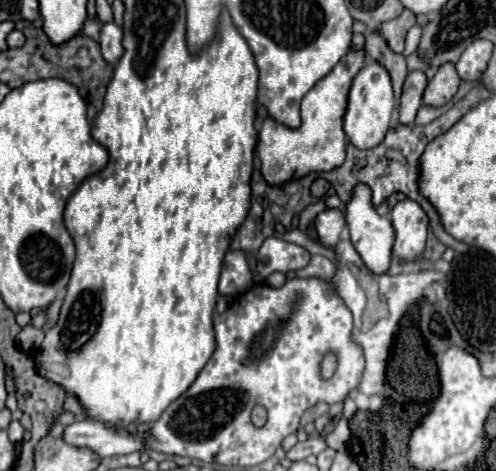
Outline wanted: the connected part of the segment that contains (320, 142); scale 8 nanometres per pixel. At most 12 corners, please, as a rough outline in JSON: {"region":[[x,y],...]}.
{"region":[[348,52],[302,100],[302,126],[266,118],[268,184],[344,162],[342,116],[364,52]]}

